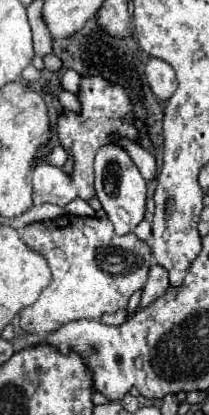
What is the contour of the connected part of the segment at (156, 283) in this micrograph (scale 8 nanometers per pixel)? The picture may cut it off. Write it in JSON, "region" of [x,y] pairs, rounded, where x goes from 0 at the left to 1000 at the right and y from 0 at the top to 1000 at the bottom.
{"region":[[[756,634],[718,643],[718,658],[708,658],[708,677],[679,696],[679,730],[670,740],[699,740],[718,735],[737,720],[756,720],[766,711],[785,711],[785,701],[804,696],[804,653],[785,643],[766,643]]]}

